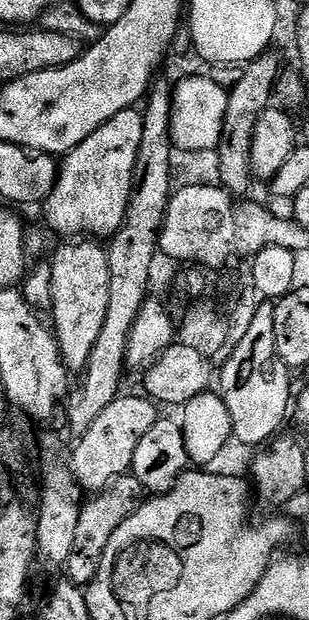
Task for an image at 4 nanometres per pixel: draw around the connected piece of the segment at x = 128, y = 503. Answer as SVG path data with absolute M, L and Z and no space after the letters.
M133 473L121 475L113 479L102 491L91 494L82 504L80 521L76 521L76 535L72 540L72 551L68 553L64 564L65 578L76 587L83 589L90 586L100 569L100 557L104 557L104 549L108 549L108 541L112 541L112 533L124 525L138 504L143 502L144 492L140 481Z

